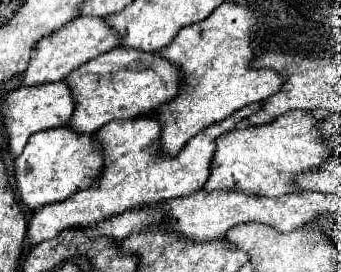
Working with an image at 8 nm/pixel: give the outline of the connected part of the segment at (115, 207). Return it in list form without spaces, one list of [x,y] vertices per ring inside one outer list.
[[[251,104],[251,106],[237,110],[229,118],[225,118],[217,124],[211,124],[209,128],[195,134],[181,148],[181,152],[175,158],[157,154],[161,126],[153,118],[137,116],[131,120],[113,120],[113,122],[105,124],[93,138],[103,152],[101,178],[93,186],[69,196],[65,202],[55,202],[55,204],[35,210],[29,220],[29,226],[27,226],[29,244],[37,246],[43,240],[55,238],[63,230],[93,226],[109,216],[123,214],[141,204],[159,202],[163,198],[169,200],[169,198],[177,198],[177,196],[189,196],[193,192],[199,192],[209,178],[209,166],[211,166],[211,160],[215,154],[215,138],[237,128],[239,122],[243,122],[247,116],[251,116],[259,108],[261,108],[261,104]]]

